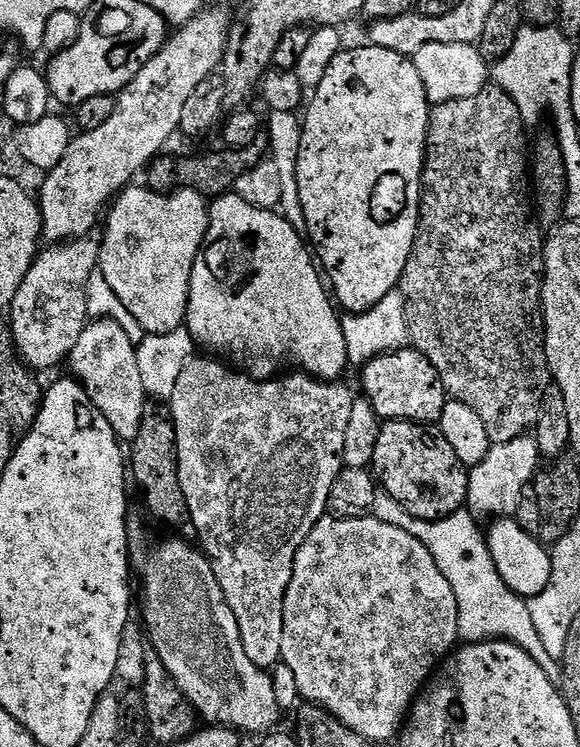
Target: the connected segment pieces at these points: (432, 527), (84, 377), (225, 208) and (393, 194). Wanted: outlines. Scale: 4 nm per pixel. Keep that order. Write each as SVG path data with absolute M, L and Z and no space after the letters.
M463 508L446 519L415 521L410 528L412 535L419 538L428 547L438 570L442 570L446 582L450 582L450 586L454 590L454 598L458 598L460 640L464 642L508 640L510 643L518 645L522 650L526 650L526 654L530 654L530 658L534 658L534 662L538 662L545 670L551 669L554 662L550 658L550 654L546 654L546 646L542 646L542 638L538 638L538 630L534 630L534 622L530 619L528 600L513 593L499 576L488 550L485 533L476 529L475 522L477 523L472 512Z
M95 320L84 325L82 334L74 346L70 357L73 372L71 375L87 392L92 407L107 420L116 439L131 442L138 434L139 426L146 415L146 393L136 361L137 345L134 340L132 344L127 330L118 321Z
M235 194L217 196L211 201L208 210L208 232L204 236L204 243L207 247L201 251L198 259L194 262L190 286L188 287L188 315L186 317L186 327L193 341L195 341L199 347L201 344L201 346L208 351L205 353L227 362L233 369L243 372L246 376L251 376L254 380L271 380L277 374L283 373L285 370L295 370L297 373L313 376L316 380L336 382L343 377L340 375L346 370L349 371L350 368L346 342L341 328L341 317L336 317L337 309L330 299L329 289L326 287L325 281L322 279L321 273L314 263L314 256L310 251L309 245L305 243L302 236L302 241L300 241L300 236L301 233L298 229L292 226L279 211L269 210L267 208L255 208Z
M371 46L341 50L329 62L325 76L311 93L312 101L307 101L308 113L302 116L300 149L297 158L297 188L301 212L304 215L304 228L307 239L314 249L315 259L329 284L333 299L349 315L364 313L378 304L386 294L398 288L406 262L416 241L416 227L420 224L420 178L424 171L424 153L428 143L428 113L430 101L424 93L424 83L416 70L416 65L407 56L400 56L394 50L382 50Z

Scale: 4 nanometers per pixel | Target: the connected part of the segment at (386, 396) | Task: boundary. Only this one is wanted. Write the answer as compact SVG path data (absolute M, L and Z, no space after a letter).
M407 346L396 352L388 352L383 356L375 357L363 366L362 373L364 373L363 399L372 404L373 410L381 421L410 420L414 424L428 426L431 420L432 423L439 421L440 415L443 414L446 403L444 383L440 380L438 370L434 370L430 361L415 348Z

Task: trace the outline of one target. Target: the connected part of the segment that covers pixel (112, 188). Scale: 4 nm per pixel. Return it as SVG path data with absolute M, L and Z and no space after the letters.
M208 6L197 13L188 24L167 37L160 52L116 96L114 114L98 130L80 132L77 140L75 137L69 143L62 162L43 177L40 196L38 192L40 230L45 241L71 242L87 237L96 214L167 149L164 147L168 139L177 135L182 106L199 84L221 67L229 27L230 16L220 8Z

